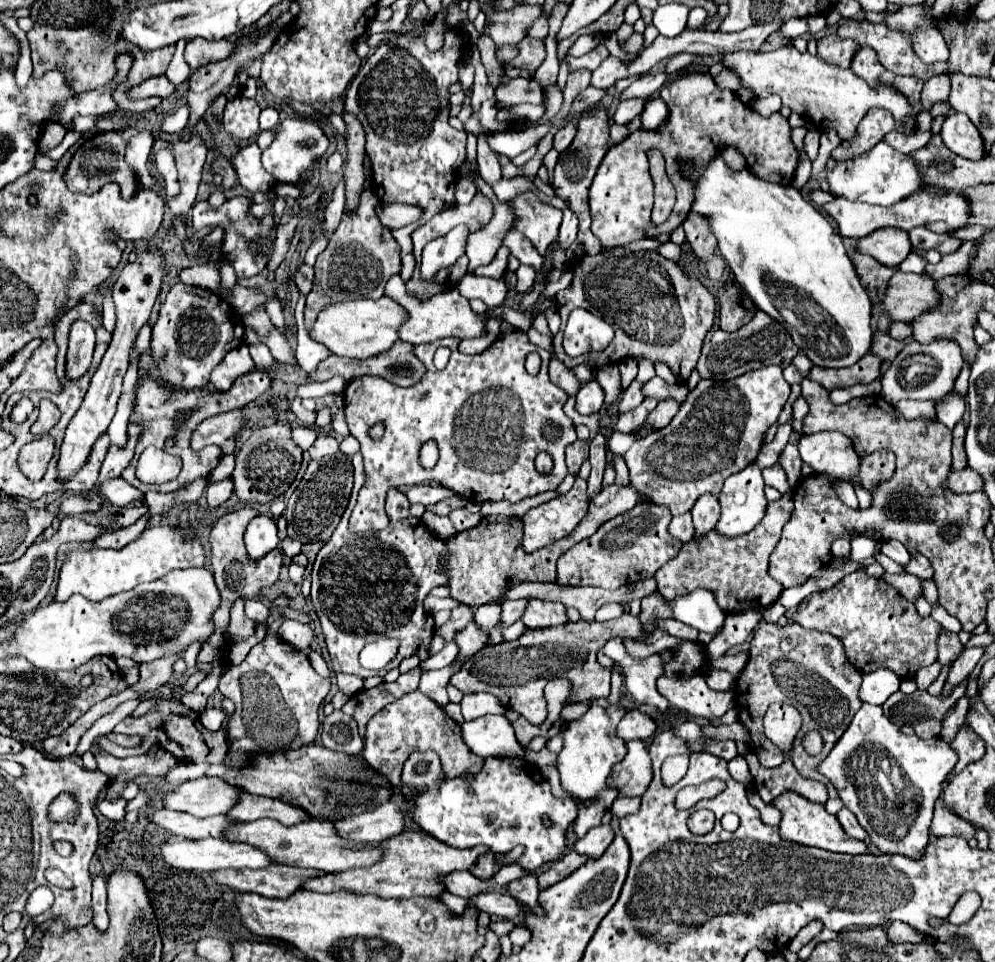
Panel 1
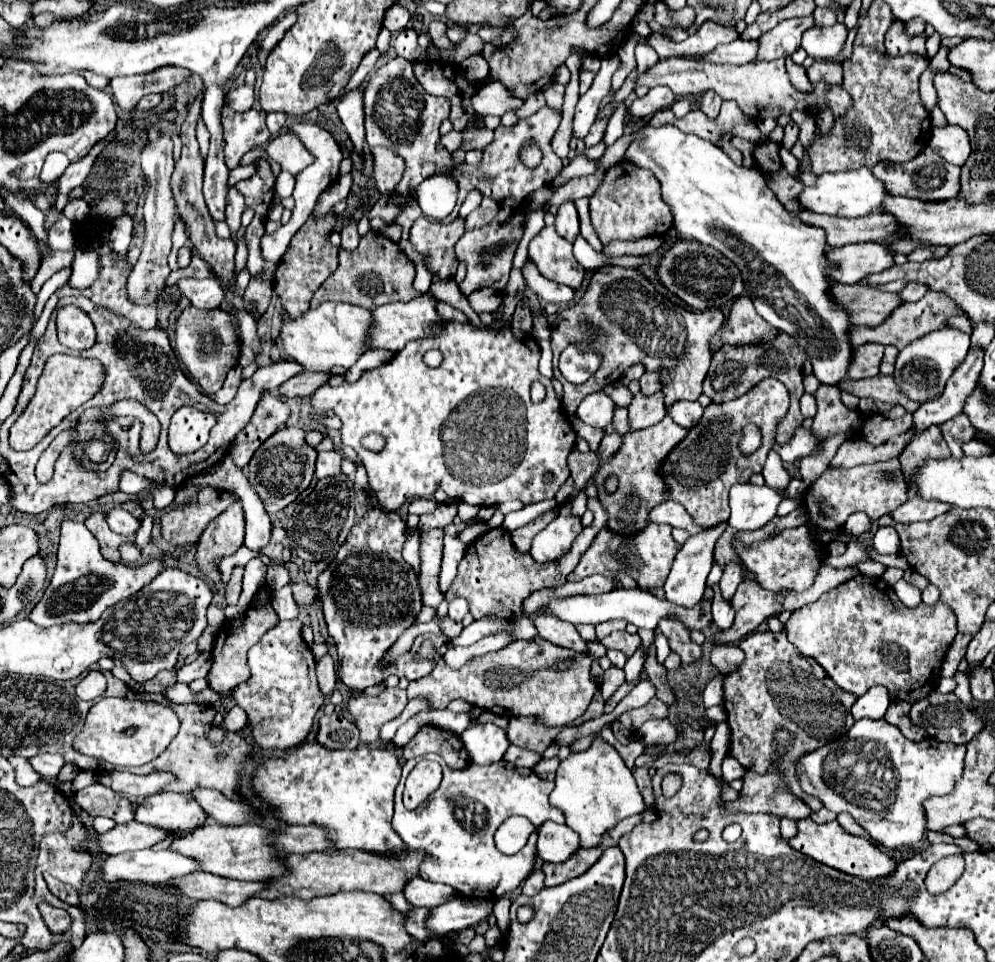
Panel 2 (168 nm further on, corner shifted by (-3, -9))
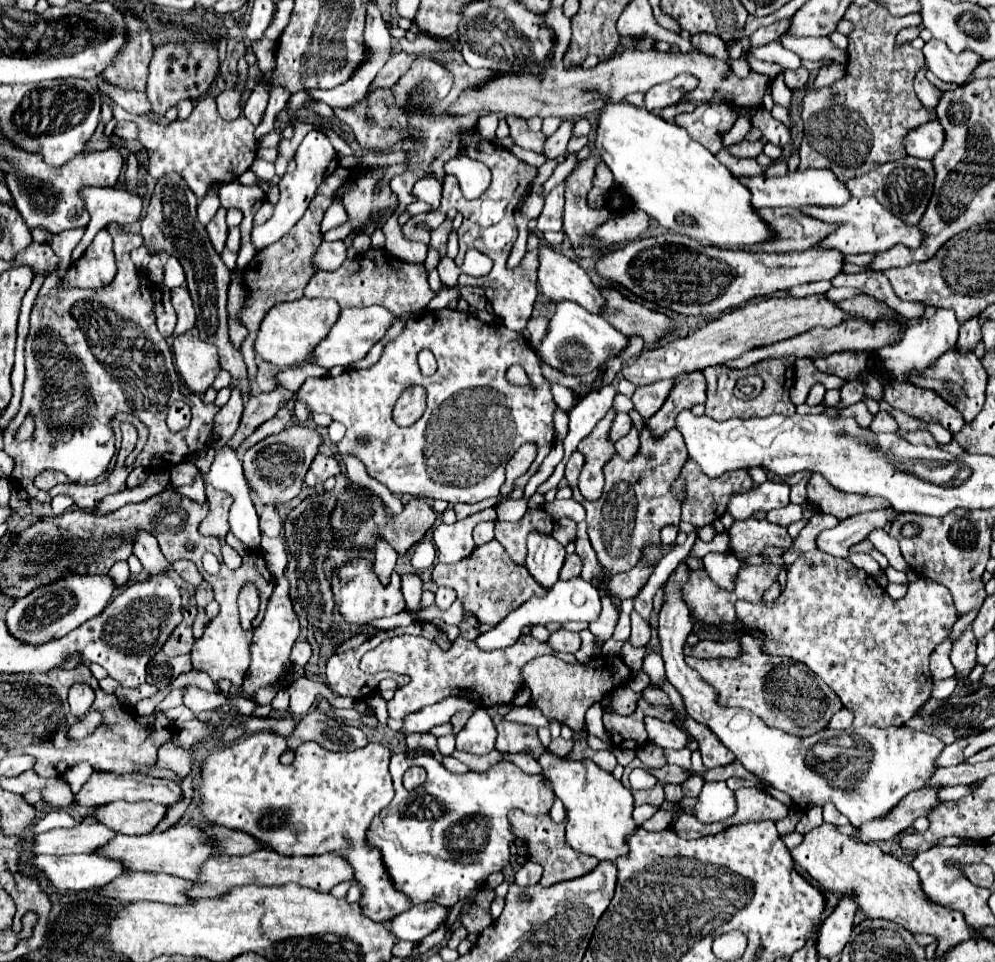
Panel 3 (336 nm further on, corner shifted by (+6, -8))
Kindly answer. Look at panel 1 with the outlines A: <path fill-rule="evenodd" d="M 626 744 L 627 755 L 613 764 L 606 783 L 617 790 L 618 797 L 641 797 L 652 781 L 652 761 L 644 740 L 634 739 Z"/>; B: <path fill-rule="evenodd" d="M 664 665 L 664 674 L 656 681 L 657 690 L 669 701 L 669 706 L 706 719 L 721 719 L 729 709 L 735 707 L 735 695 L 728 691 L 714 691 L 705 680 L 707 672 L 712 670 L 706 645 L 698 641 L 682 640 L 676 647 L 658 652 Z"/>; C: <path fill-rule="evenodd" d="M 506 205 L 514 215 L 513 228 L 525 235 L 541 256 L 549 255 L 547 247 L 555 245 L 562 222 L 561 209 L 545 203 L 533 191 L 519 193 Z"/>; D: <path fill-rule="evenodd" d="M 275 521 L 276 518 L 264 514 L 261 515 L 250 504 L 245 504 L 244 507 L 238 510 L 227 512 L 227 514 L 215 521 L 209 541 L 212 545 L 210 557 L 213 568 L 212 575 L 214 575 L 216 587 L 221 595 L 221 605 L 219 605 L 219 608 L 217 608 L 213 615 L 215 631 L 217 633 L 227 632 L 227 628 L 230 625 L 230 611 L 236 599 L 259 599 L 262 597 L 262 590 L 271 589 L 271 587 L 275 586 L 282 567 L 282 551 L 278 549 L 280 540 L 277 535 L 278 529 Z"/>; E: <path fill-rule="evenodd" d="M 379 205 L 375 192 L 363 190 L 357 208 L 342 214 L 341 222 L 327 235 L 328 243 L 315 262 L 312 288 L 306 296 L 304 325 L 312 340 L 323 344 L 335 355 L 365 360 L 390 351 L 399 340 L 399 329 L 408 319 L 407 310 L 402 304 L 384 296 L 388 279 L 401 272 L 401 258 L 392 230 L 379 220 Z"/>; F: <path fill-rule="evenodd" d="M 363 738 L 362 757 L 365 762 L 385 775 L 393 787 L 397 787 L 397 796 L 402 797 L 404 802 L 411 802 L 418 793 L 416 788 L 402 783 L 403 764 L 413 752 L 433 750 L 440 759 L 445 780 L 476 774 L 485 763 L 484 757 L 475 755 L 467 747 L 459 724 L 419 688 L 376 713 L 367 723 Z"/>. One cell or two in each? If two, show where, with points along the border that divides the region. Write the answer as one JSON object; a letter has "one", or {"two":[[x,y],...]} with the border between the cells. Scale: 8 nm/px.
{"A":"one","B":{"two":[[662,675],[675,678],[694,676],[696,674],[704,676]]},"C":"one","D":{"two":[[260,514],[255,516],[244,530],[246,550],[255,559],[269,550],[277,549]]},"E":{"two":[[383,296],[330,302],[318,313],[314,325],[309,332]]},"F":"one"}

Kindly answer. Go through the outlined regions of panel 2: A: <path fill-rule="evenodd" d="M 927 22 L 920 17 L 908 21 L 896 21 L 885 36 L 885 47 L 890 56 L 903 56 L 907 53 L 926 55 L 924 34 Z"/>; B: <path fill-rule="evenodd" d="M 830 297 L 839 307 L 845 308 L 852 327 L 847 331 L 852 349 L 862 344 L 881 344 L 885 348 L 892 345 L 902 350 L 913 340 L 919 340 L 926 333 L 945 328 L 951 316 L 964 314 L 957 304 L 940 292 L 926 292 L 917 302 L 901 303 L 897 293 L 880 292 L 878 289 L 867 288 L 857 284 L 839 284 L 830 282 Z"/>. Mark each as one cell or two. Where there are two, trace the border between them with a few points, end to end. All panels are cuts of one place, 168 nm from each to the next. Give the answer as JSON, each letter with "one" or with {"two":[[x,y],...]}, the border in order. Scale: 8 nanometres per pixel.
{"A":{"two":[[903,21],[902,30],[907,35],[923,33]]},"B":{"two":[[901,304],[877,325],[853,325]]}}

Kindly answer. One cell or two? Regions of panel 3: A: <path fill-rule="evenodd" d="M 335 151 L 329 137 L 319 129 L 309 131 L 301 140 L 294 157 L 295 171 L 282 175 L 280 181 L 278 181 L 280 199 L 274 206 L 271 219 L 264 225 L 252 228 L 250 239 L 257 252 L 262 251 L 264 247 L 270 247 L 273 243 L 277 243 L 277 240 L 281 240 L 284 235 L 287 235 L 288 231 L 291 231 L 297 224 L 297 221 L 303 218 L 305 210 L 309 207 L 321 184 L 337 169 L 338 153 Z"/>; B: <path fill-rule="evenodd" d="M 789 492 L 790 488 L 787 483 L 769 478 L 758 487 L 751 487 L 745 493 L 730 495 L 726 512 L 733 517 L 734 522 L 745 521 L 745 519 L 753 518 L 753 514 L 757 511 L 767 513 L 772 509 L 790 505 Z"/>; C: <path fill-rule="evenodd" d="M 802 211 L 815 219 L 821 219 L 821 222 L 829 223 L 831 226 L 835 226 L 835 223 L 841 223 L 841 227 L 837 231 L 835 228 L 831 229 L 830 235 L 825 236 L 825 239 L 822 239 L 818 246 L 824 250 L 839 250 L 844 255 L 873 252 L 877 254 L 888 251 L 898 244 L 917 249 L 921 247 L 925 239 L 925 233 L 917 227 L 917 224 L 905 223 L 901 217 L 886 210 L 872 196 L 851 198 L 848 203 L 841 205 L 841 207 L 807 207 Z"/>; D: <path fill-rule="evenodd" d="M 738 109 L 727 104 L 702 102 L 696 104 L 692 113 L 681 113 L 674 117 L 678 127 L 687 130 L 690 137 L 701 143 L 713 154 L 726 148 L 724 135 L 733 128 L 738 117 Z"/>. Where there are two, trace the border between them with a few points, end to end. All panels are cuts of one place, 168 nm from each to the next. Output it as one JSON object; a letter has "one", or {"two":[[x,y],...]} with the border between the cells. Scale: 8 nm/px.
{"A":"one","B":"one","C":"one","D":"one"}

